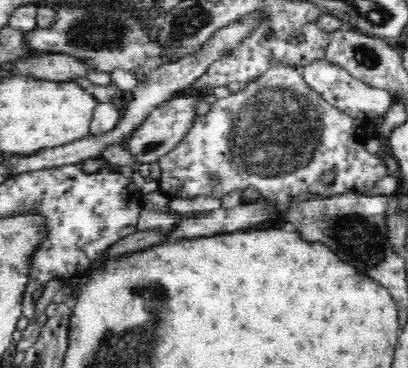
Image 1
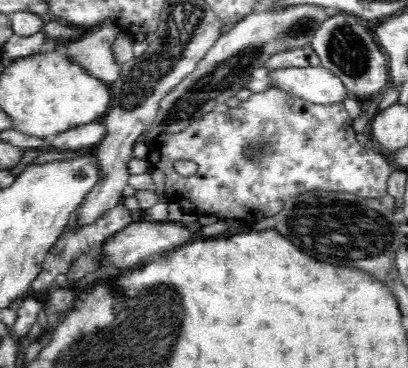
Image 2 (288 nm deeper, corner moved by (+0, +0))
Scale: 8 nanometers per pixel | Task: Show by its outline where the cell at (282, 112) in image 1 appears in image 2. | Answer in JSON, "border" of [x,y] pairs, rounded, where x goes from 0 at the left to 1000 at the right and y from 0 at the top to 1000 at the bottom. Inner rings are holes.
{"border":[[[681,228],[662,234],[652,250],[618,255],[603,277],[564,293],[554,310],[534,310],[529,299],[505,310],[441,364],[397,364],[397,375],[382,375],[377,391],[368,391],[363,440],[407,473],[407,538],[417,554],[441,554],[451,582],[534,587],[544,598],[564,592],[613,609],[676,587],[691,571],[691,549],[706,549],[711,538],[725,543],[730,533],[765,527],[775,516],[936,543],[936,533],[951,533],[951,495],[961,478],[956,435],[946,429],[951,424],[941,413],[922,413],[922,402],[897,408],[873,380],[863,321],[843,283],[770,283],[711,255]],[[441,435],[485,446],[485,467],[461,484],[441,478],[426,462],[426,440]]]}

